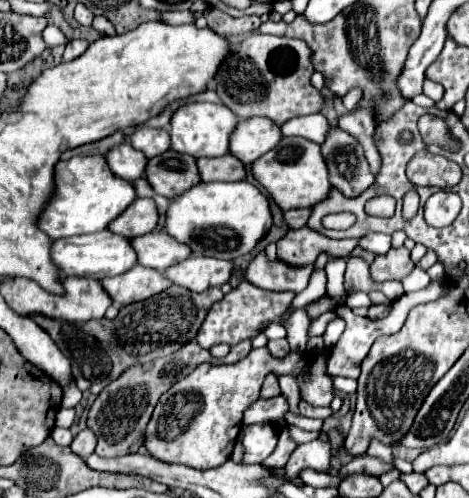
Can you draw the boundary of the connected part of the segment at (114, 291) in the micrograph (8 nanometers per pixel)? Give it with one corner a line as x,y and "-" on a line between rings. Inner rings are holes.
138,264
126,274
100,280
100,284
114,304
132,304
138,300
146,300
172,286
170,280
166,280
158,270
144,268

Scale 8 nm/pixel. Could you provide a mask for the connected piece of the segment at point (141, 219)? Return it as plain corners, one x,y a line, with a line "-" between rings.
136,198
106,230
114,234
122,234
124,238
136,238
146,232
152,232
158,224
156,204
150,198

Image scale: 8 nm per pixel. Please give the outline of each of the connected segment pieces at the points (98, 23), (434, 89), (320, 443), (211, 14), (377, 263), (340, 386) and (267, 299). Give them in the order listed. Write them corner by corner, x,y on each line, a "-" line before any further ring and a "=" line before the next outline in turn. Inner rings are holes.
96,16
92,26
94,26
94,30
102,32
104,36
112,36
112,34
116,34
116,32
114,32
114,26
108,22
108,18
106,18
106,16
=
424,82
424,94
428,96
428,98
432,98
434,102
440,102
442,100
442,96
444,96
444,88
442,86
438,86
438,84
434,84
434,82
=
314,440
308,444
300,444
288,464
286,464
286,478
292,480
298,478
298,472
302,468
314,468
318,472
326,472
330,468
330,442
328,440
=
208,8
204,12
207,25
220,36
232,36
232,34
248,34
254,28
260,26
260,18
258,16
244,16
244,18
232,18
226,12
218,10
218,8
=
390,248
386,254
378,254
370,264
370,276
374,282
402,280
416,264
410,260
410,252
402,248
=
332,378
334,382
334,388
342,394
354,394
357,390
357,380
348,380
348,378
=
240,282
208,310
202,322
202,330
198,330
196,342
202,348
212,348
214,344
222,344
222,342
234,346
246,338
254,338
262,322
278,322
278,316
292,304
294,296
296,296
294,292
266,292
262,288
250,286
248,282

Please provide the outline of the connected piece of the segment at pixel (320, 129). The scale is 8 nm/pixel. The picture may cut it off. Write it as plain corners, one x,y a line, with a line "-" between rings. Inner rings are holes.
308,114
302,118
290,118
280,126
284,136
304,136
316,144
322,144
328,132
328,120
322,114

